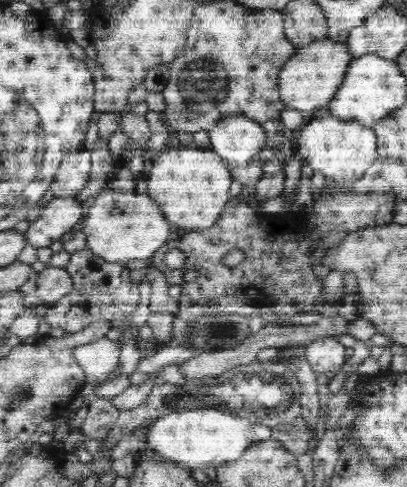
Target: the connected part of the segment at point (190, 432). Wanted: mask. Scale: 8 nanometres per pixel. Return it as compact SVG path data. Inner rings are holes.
M204 407L160 417L146 433L145 442L149 451L195 470L236 461L250 445L271 439L271 434L270 427L252 424L246 418L234 417L233 414L220 409Z

